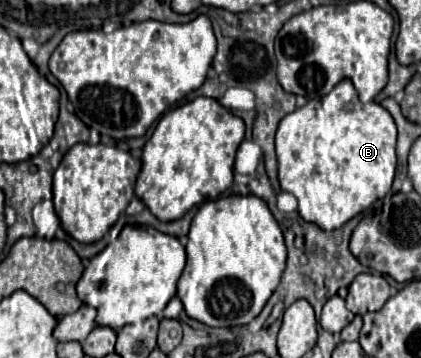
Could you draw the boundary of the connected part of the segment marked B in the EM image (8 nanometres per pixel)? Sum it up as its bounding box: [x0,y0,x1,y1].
[276,79,396,231]

